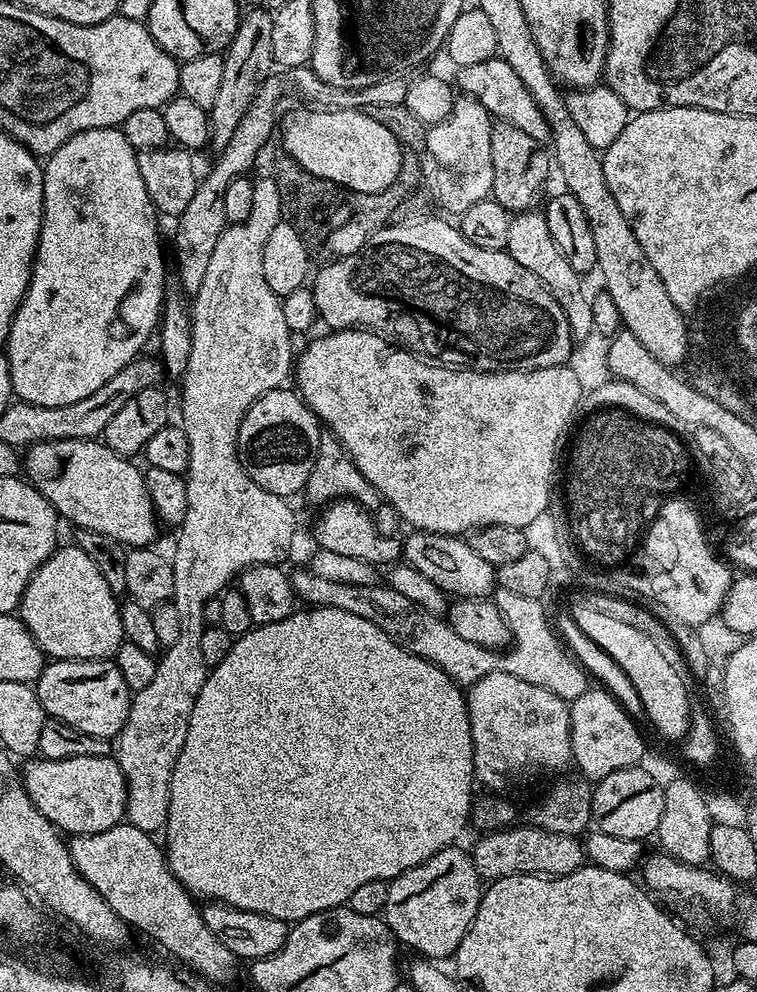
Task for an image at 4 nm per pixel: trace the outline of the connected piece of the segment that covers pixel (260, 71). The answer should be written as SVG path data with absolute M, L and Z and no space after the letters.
M257 6L241 17L235 37L228 45L223 62L221 85L214 106L208 109L209 113L209 149L219 154L230 144L234 130L248 112L248 108L260 90L260 85L272 74L274 61L272 58L272 24L273 13Z

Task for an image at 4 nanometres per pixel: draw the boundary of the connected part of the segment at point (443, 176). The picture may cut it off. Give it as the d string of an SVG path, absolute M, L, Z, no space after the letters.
M457 95L452 101L450 114L442 122L431 125L428 132L428 156L436 167L436 200L448 212L459 214L470 210L474 202L489 199L494 182L494 162L490 162L490 134L494 120L486 106L472 96Z

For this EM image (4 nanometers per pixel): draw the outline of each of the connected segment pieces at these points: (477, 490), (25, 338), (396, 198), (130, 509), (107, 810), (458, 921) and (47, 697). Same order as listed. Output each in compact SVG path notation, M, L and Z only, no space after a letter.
M341 328L325 333L325 336L310 341L305 346L304 353L295 357L295 387L321 425L331 435L339 438L354 466L358 466L362 478L366 478L366 482L370 482L370 486L378 490L381 501L391 506L401 521L405 525L409 524L409 529L443 536L460 536L486 526L504 526L508 502L550 502L553 499L552 475L556 472L556 451L560 448L560 435L567 430L576 407L579 409L582 404L582 389L571 368L561 366L525 368L514 372L477 372L463 366L445 366L443 363L433 362L403 346L397 346L379 332L369 332L362 328Z
M119 127L95 128L82 130L74 134L58 150L47 157L44 169L44 217L40 227L40 237L36 243L36 258L32 266L32 277L28 283L28 291L24 293L22 302L12 319L6 355L10 364L10 379L13 382L13 394L16 400L25 400L34 406L70 406L70 402L82 402L82 398L90 398L94 390L106 386L118 370L126 367L131 360L137 359L145 351L144 343L153 339L160 322L160 312L164 308L164 252L160 249L160 228L156 225L158 213L150 202L150 194L146 194L146 186L142 182L142 174L138 171L136 149L126 142L126 134Z
M405 151L400 160L398 178L382 192L350 191L339 184L318 178L287 156L282 156L272 172L278 186L285 217L304 237L309 257L320 264L349 257L361 249L378 230L387 227L394 213L420 184L422 168L416 153Z
M99 439L94 440L51 440L34 444L27 449L22 460L22 468L27 479L42 493L56 509L61 517L73 520L80 530L94 530L98 534L106 534L106 538L114 538L119 544L128 548L146 548L153 543L158 521L156 511L150 502L150 494L146 490L144 472L132 465L127 456L120 456Z
M115 755L79 756L61 760L32 758L23 765L22 779L28 797L48 821L69 837L110 830L125 819L128 787Z
M460 846L443 848L438 850L438 854L426 858L426 862L388 881L382 919L403 947L405 944L406 947L413 948L416 954L433 962L444 962L447 956L448 959L455 957L462 938L466 938L466 930L470 930L474 922L474 914L478 914L481 895L482 881L471 855L465 849L463 852Z
M112 658L52 660L45 663L42 674L34 681L34 687L45 717L66 722L66 726L74 726L74 730L82 730L82 734L94 734L94 738L103 740L119 736L122 726L126 726L134 695Z

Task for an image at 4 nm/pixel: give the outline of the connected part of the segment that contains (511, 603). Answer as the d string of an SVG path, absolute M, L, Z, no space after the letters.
M309 570L292 572L290 579L297 601L305 600L305 605L317 608L346 610L346 614L358 614L358 618L374 622L378 630L387 634L395 644L402 646L410 654L430 662L461 686L471 686L478 678L501 671L514 674L514 678L522 678L522 682L534 682L534 686L546 686L550 694L558 694L558 698L569 702L581 696L590 686L587 674L568 657L567 650L552 633L543 603L534 597L522 597L504 588L495 593L494 599L498 610L506 618L512 635L510 647L501 655L499 651L478 646L478 642L466 642L466 638L454 634L454 630L443 615L418 606L418 602L410 602L410 598L398 594L398 590L388 587L385 583L347 585L346 582L332 582L320 578Z

